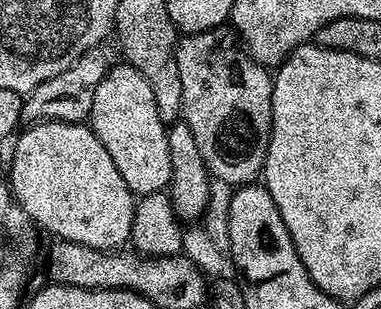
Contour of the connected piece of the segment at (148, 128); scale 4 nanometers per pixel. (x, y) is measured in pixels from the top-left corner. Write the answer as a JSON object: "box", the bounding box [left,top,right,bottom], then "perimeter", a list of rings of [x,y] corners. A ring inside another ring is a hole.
{"box":[90,64,172,195],"perimeter":[[[119,64],[109,68],[108,74],[94,91],[90,118],[92,130],[98,139],[102,139],[102,147],[106,147],[110,159],[114,159],[114,167],[118,167],[133,195],[167,190],[172,174],[168,130],[158,115],[154,91],[150,91],[150,83],[142,79],[133,65]]]}

